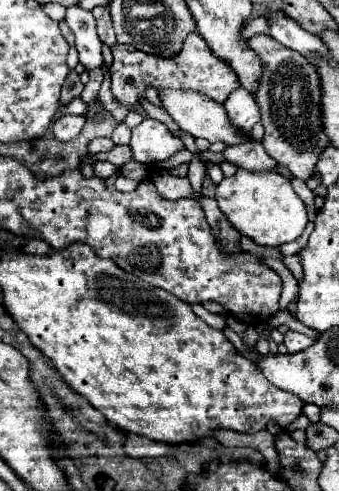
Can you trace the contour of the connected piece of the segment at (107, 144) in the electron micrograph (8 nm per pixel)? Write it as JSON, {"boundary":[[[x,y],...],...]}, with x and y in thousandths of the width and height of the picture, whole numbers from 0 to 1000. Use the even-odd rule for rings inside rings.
{"boundary":[[[283,279],[260,291],[260,316],[283,316],[283,312],[301,312],[301,308],[324,308],[336,299],[330,283],[307,283],[307,279]]]}

